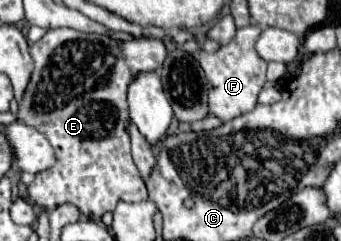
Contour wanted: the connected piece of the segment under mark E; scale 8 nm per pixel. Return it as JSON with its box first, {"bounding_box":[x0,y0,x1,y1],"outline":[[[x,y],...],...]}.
{"bounding_box":[16,28,166,222],"outline":[[[72,28],[48,30],[36,44],[30,46],[30,56],[34,60],[34,72],[28,88],[18,106],[16,118],[36,130],[40,130],[52,144],[56,152],[56,164],[44,172],[38,172],[34,182],[28,186],[28,202],[50,212],[60,204],[74,204],[84,216],[100,222],[104,212],[114,212],[120,200],[142,202],[148,198],[146,184],[140,178],[132,154],[128,136],[128,84],[140,72],[154,72],[166,58],[166,46],[162,40],[154,38],[132,38],[116,40],[104,34],[86,34]]]}

